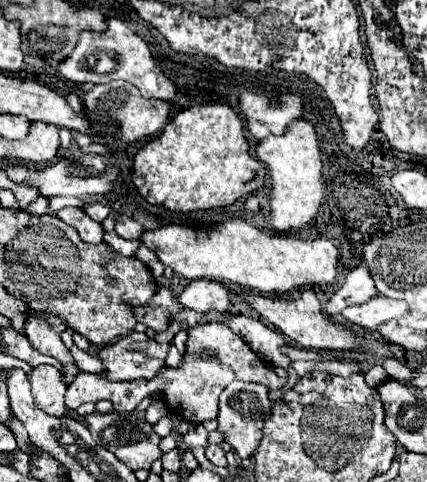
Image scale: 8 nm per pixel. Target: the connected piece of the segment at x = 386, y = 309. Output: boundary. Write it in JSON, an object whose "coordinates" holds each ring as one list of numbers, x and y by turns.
{"coordinates":[[374,297,368,303,346,307,342,311,342,317,358,327,376,329,382,323,402,317,408,313,408,303,402,299,388,299,388,297]]}

